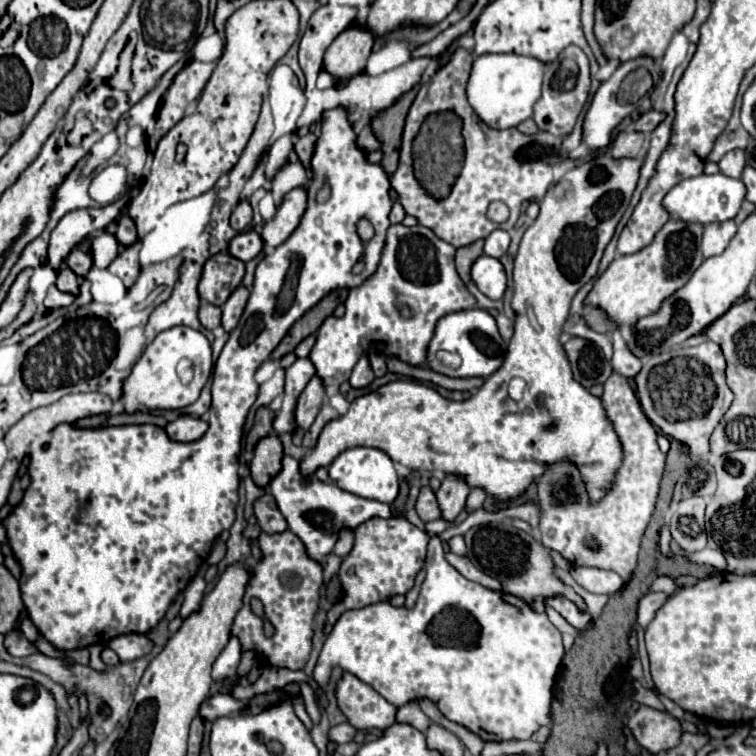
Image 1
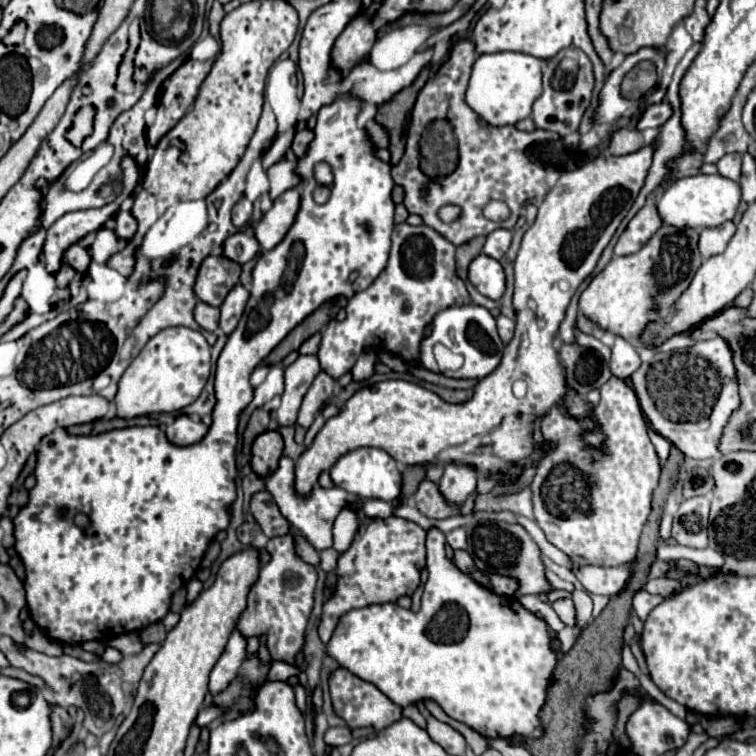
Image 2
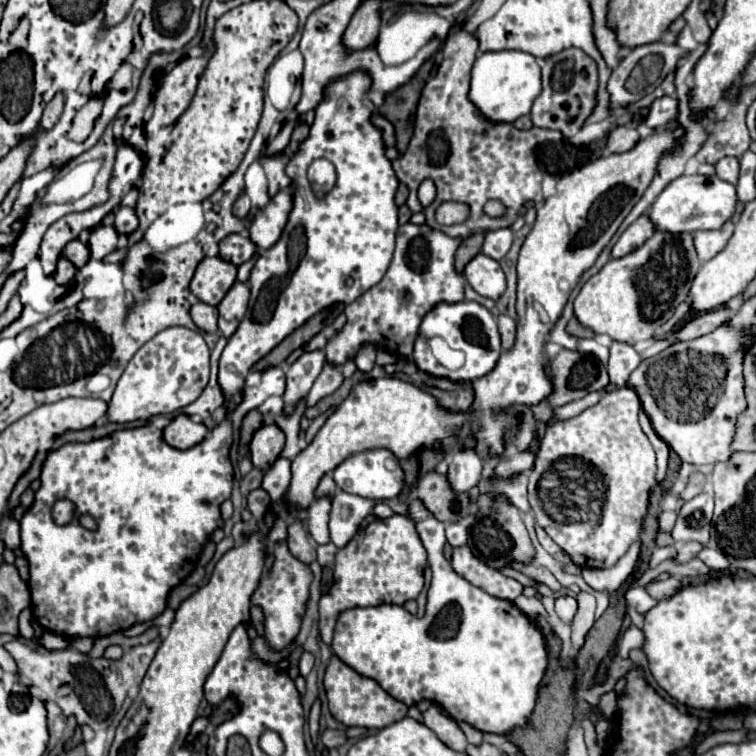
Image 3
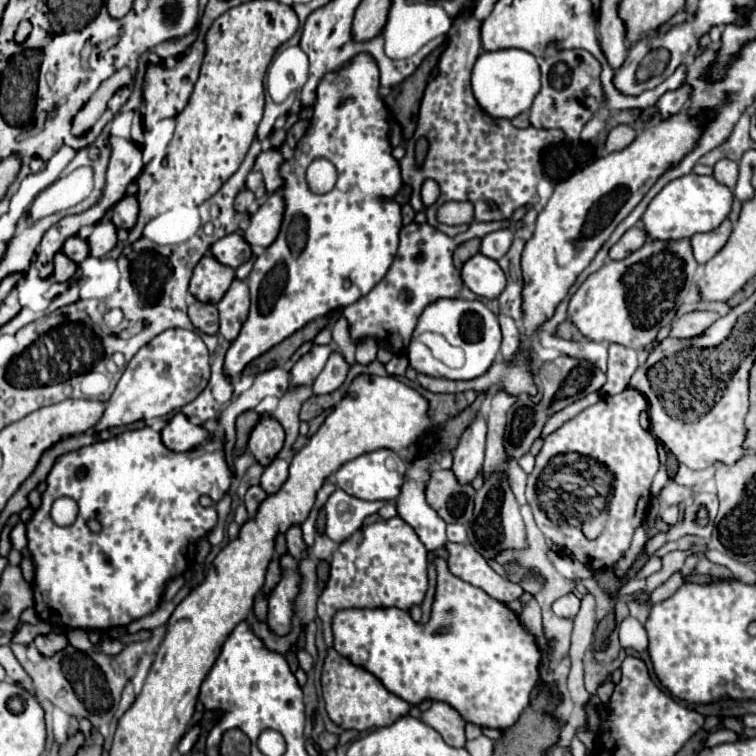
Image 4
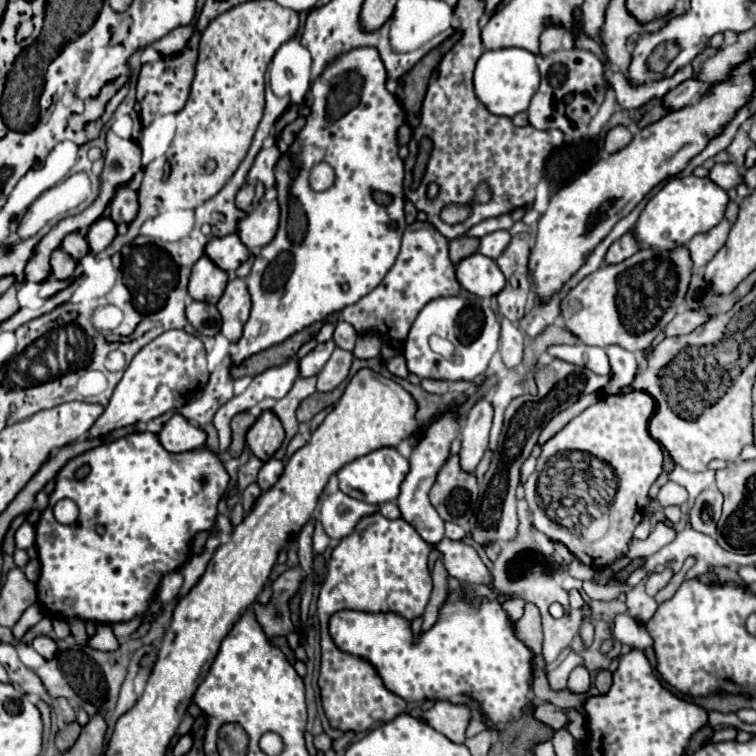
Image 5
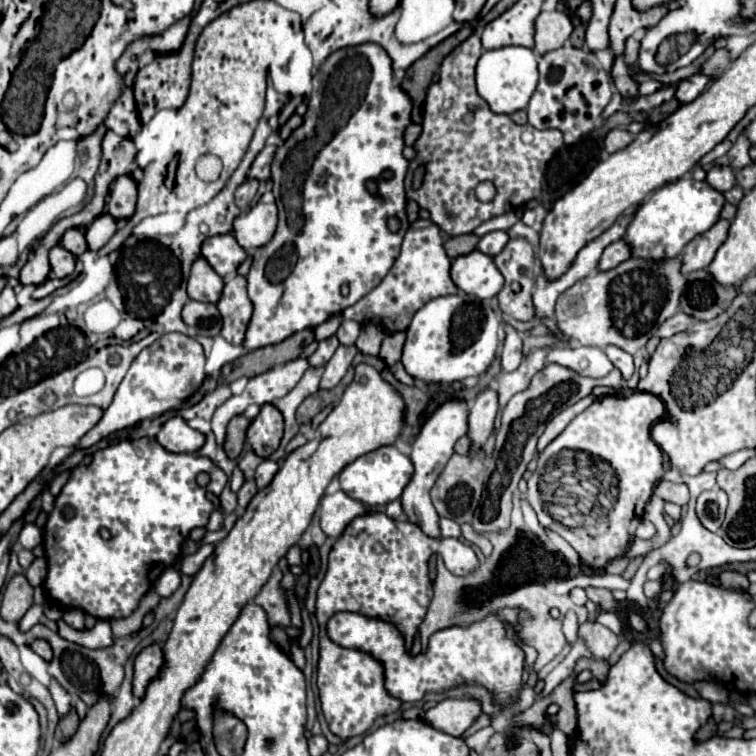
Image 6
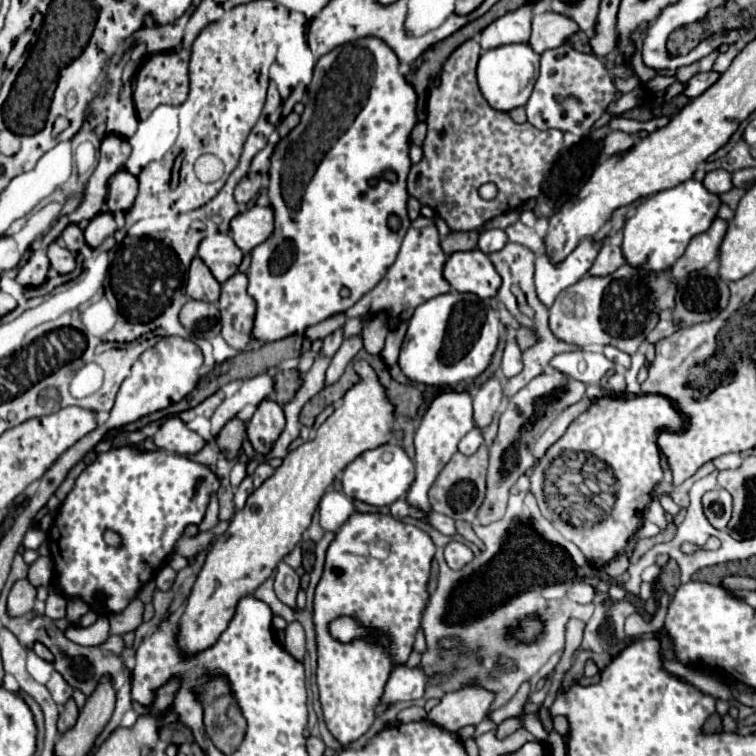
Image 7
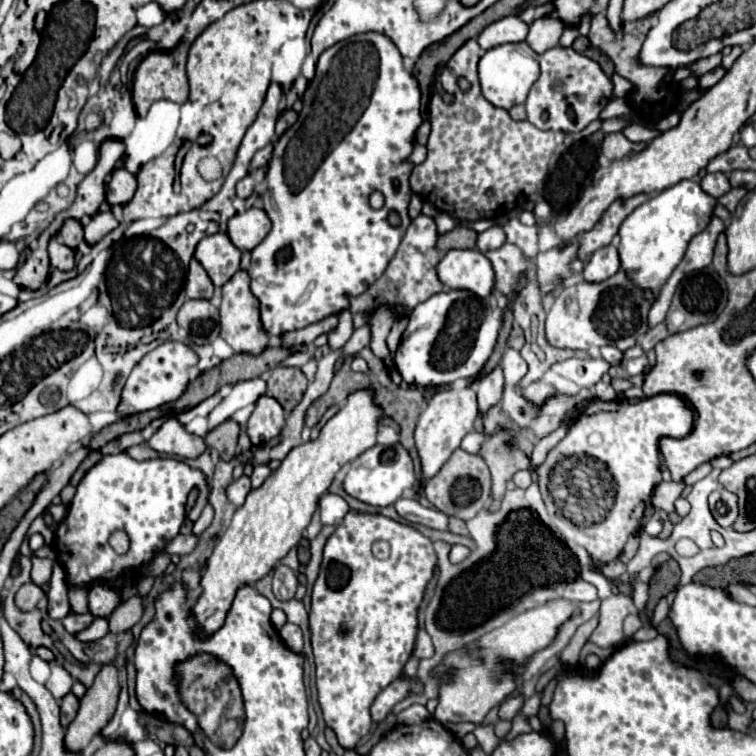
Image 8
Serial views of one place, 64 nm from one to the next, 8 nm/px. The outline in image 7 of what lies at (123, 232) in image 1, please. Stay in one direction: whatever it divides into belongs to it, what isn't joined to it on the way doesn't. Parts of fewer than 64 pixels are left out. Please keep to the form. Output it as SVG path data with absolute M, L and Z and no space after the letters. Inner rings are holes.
M122 170L118 172L112 180L110 180L110 188L108 188L108 210L110 212L128 212L134 206L134 198L138 192L138 180L136 176L132 176L130 172Z

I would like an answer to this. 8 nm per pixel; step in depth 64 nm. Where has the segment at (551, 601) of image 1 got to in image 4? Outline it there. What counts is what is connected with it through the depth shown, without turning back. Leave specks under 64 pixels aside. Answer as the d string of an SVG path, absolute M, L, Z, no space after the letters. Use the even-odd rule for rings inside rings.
M566 594L554 602L554 612L560 618L574 618L578 614L580 600L574 594Z

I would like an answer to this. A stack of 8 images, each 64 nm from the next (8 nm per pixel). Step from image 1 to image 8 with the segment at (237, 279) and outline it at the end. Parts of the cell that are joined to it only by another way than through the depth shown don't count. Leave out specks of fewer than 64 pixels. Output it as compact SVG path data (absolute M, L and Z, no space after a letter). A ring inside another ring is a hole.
M192 258L190 270L188 270L188 282L186 282L186 296L188 298L204 298L210 300L214 294L214 284L202 264Z

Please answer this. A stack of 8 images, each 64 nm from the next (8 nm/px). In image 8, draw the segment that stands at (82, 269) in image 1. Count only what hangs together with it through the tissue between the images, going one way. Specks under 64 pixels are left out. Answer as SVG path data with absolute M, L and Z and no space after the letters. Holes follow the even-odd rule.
M72 218L66 220L64 226L62 226L62 230L60 230L60 240L62 240L68 248L76 250L76 246L78 246L80 242L84 242L82 224L80 224L78 220L72 220Z

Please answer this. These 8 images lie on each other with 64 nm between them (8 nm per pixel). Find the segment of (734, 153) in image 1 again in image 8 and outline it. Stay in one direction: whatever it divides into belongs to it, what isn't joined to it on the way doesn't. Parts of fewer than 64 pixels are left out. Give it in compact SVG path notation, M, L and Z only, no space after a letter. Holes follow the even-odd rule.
M714 172L714 174L706 174L702 178L702 190L708 192L710 196L714 198L720 198L722 194L726 194L730 190L730 182L728 182L728 176L722 174L722 172Z

